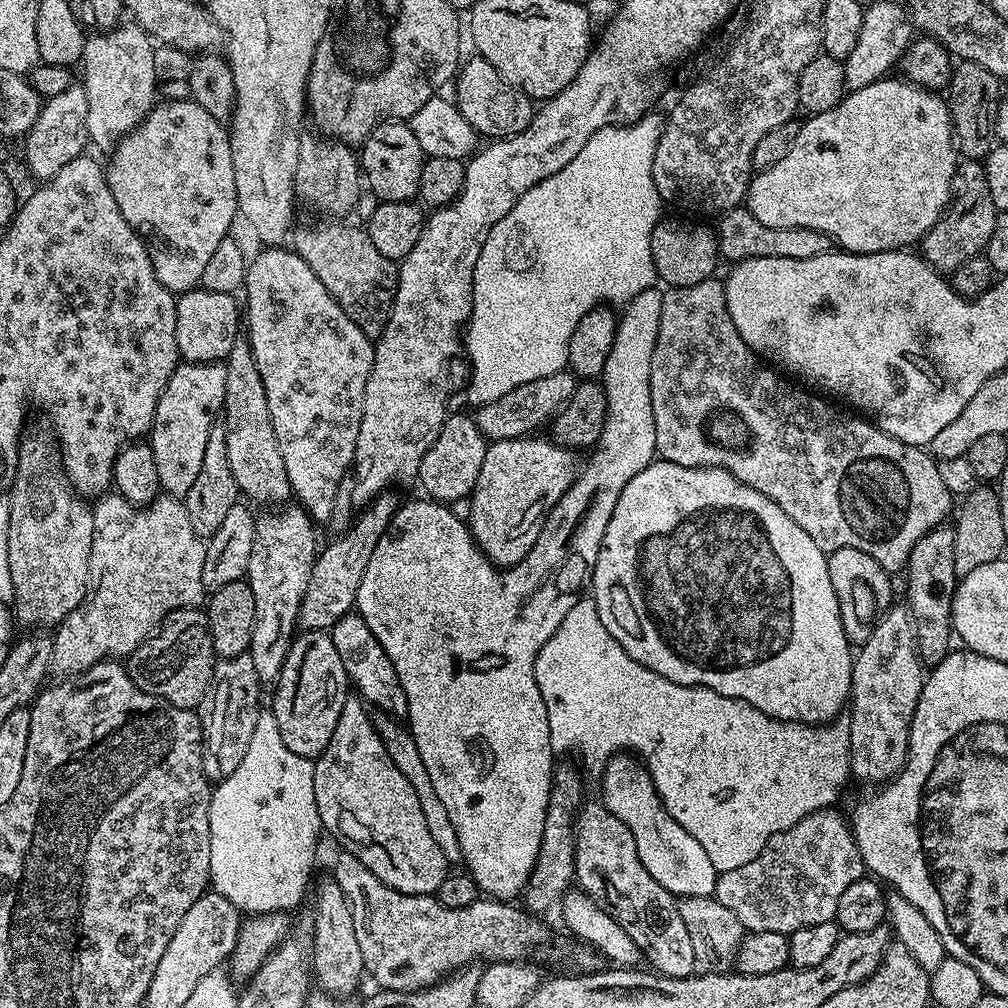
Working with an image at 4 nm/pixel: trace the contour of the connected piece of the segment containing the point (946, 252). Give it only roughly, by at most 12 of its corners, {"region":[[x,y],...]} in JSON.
{"region":[[961,159],[918,248],[951,274],[981,255],[998,213],[986,170]]}

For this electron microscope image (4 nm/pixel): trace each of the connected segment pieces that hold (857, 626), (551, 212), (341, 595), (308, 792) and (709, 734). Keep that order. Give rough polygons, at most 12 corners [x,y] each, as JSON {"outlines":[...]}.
{"outlines":[[[827,553],[844,632],[870,638],[893,577],[870,554]],[[664,120],[599,128],[490,230],[472,406],[657,283]],[[379,492],[319,549],[298,624],[330,630],[356,607],[362,574],[400,509]],[[261,710],[210,798],[210,888],[300,904],[322,825],[314,763]],[[574,602],[534,674],[553,753],[646,762],[717,873],[837,803],[850,722],[634,662]]]}

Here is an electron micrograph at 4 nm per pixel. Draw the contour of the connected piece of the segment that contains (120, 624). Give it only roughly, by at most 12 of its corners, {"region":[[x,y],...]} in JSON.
{"region":[[183,499],[95,501],[82,602],[55,629],[67,678],[127,658],[203,605]]}

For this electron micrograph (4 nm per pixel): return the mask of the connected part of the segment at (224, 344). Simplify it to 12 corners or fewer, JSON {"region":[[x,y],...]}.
{"region":[[179,293],[176,341],[190,364],[227,361],[242,332],[233,293]]}

